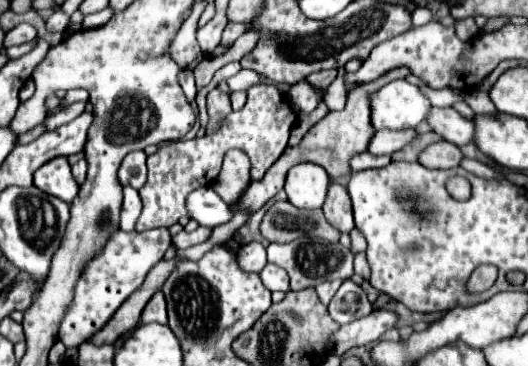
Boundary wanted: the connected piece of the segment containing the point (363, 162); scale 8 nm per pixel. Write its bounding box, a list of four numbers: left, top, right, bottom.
[350,151,390,171]

